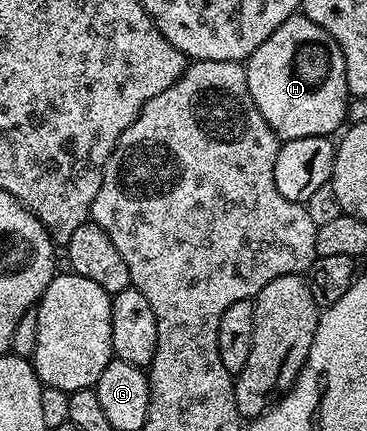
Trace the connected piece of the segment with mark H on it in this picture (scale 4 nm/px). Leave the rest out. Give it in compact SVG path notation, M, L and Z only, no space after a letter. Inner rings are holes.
M289 16L279 28L272 30L270 37L245 61L244 67L248 90L264 122L268 122L279 141L330 136L347 123L344 54L331 32L307 16Z

